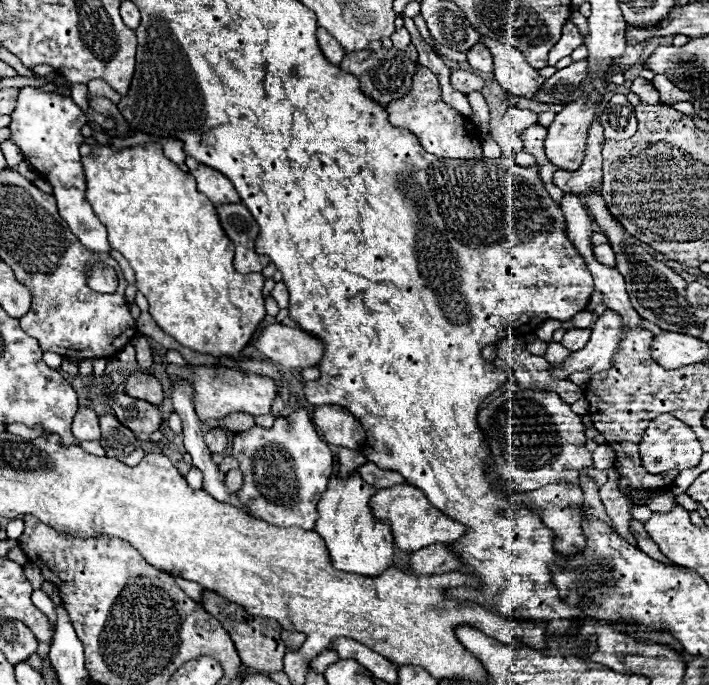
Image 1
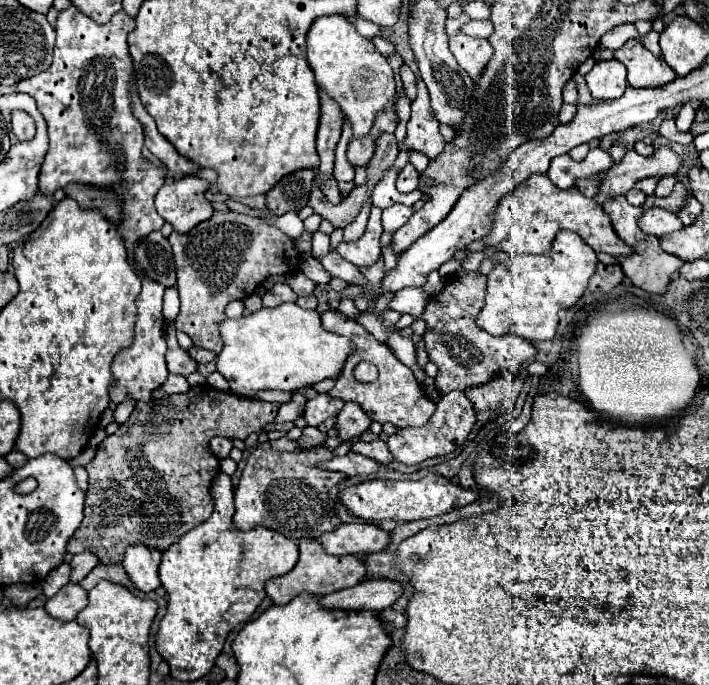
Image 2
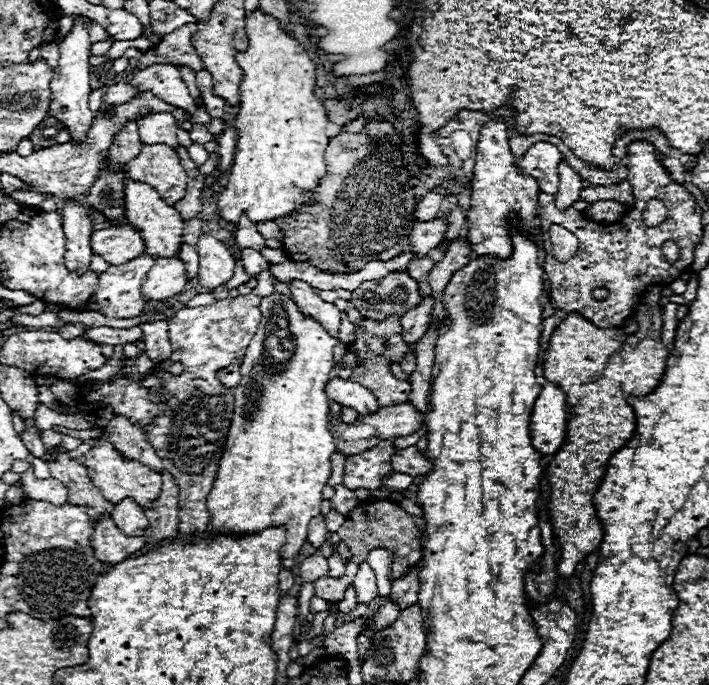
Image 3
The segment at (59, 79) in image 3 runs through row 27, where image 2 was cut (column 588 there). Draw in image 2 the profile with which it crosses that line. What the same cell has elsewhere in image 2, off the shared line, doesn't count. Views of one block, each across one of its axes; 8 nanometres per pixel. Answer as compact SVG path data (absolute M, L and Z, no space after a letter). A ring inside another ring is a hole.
M616 60L596 62L594 68L586 74L586 82L592 92L592 98L598 98L598 100L620 98L628 84L624 64Z

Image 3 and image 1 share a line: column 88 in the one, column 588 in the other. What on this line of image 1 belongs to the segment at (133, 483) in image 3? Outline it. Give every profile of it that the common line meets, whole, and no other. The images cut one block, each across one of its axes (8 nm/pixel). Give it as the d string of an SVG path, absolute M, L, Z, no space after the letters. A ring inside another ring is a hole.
M504 392L478 412L478 424L490 446L496 472L506 482L516 482L520 492L558 482L580 486L580 474L588 474L594 482L598 476L606 476L594 468L592 452L586 450L586 428L580 414L574 414L554 392Z

